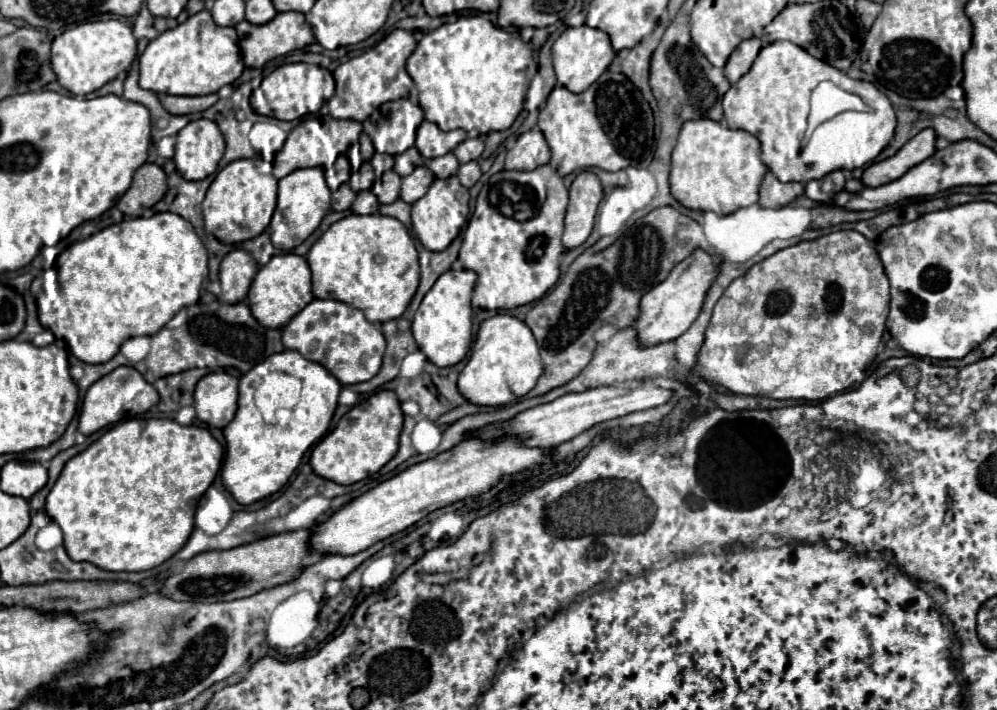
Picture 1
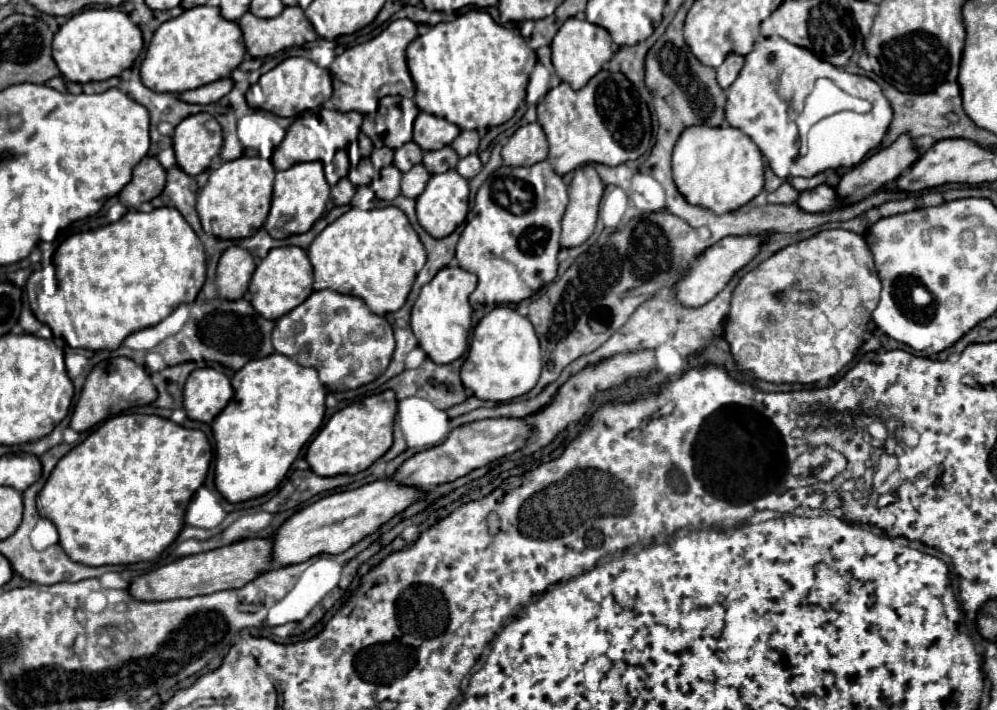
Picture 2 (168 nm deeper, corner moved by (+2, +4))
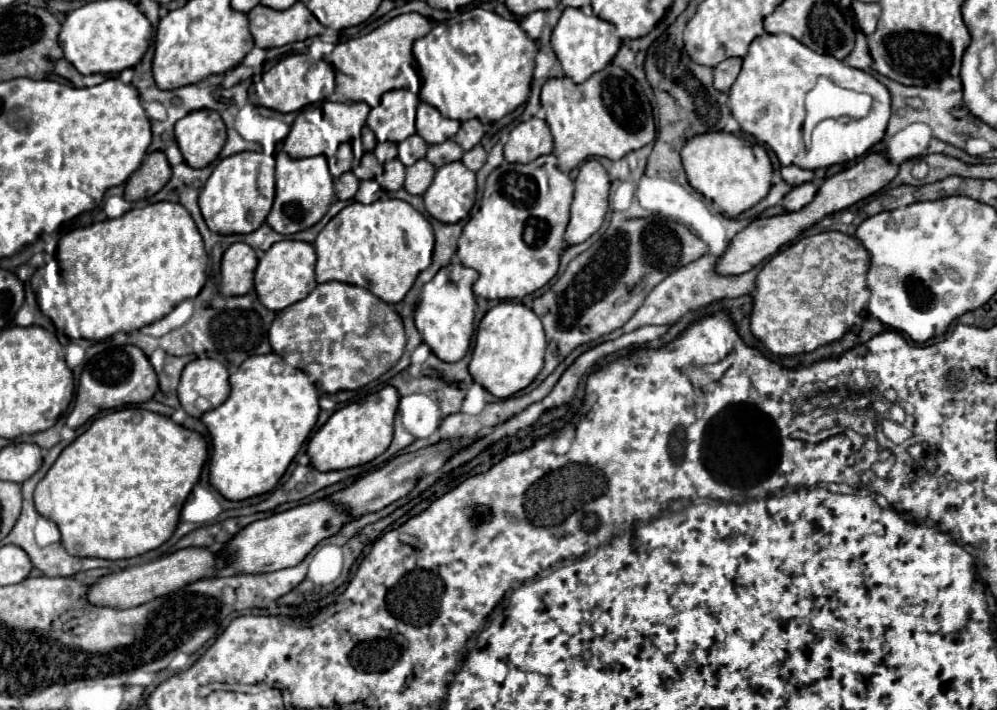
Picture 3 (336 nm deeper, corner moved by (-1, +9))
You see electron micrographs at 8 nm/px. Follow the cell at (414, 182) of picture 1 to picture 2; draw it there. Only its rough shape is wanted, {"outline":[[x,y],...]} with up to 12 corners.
{"outline":[[422,164],[402,174],[402,194],[418,198],[428,184]]}

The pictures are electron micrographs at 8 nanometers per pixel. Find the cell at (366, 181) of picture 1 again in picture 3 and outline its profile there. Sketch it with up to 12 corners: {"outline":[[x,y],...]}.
{"outline":[[366,152],[352,172],[359,180],[383,173],[373,152]]}

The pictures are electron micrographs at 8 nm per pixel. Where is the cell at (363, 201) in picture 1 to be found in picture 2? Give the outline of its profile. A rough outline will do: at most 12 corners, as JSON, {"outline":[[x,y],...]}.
{"outline":[[358,186],[350,204],[360,210],[378,208],[370,186]]}

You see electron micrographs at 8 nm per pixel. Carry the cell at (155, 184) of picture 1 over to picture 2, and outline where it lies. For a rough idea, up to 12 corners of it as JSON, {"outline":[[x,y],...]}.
{"outline":[[146,156],[118,194],[128,210],[138,210],[164,190],[166,170]]}

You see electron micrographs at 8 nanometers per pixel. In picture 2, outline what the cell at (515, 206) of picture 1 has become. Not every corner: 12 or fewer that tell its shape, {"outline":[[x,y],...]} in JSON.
{"outline":[[550,162],[502,166],[456,246],[472,304],[556,278],[568,192]]}

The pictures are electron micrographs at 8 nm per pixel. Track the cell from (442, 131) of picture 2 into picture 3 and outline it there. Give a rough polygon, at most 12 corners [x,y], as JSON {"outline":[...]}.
{"outline":[[419,103],[417,133],[443,143],[461,123],[443,117],[433,105]]}

